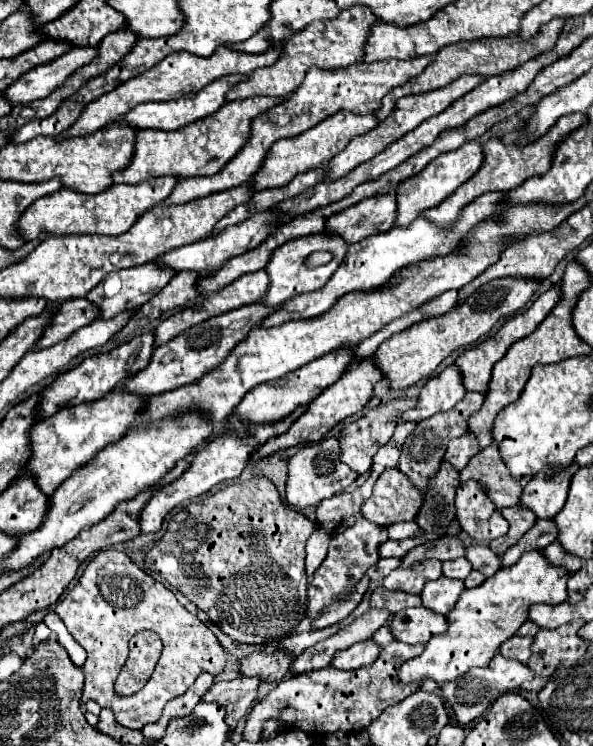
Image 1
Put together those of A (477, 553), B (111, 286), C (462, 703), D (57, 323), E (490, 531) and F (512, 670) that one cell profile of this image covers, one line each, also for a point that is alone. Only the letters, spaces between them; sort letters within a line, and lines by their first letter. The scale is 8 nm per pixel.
A
B
C F
D
E

